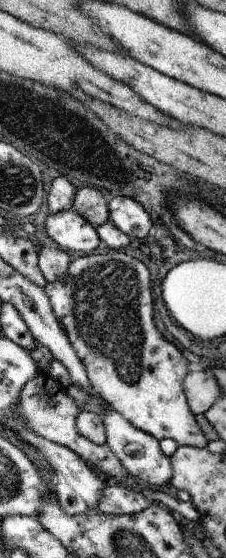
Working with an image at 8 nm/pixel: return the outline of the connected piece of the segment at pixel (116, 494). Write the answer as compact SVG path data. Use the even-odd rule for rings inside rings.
M109 482L105 484L103 496L99 498L97 511L106 515L134 515L150 505L138 489Z

